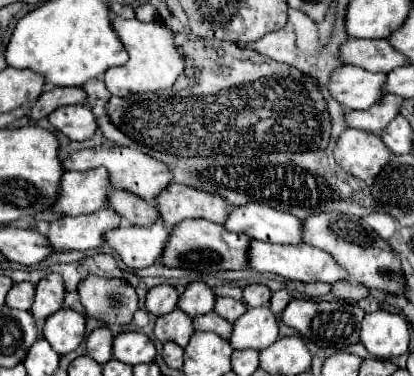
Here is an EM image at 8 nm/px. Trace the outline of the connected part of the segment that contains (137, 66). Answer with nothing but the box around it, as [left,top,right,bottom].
[105,17,185,97]

